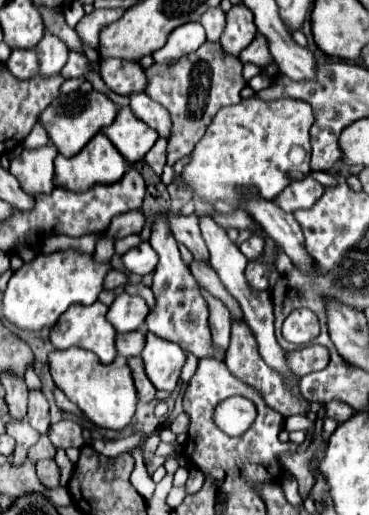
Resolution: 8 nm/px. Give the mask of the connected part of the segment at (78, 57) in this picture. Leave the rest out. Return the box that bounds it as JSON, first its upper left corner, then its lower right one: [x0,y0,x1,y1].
[62,51,98,79]

